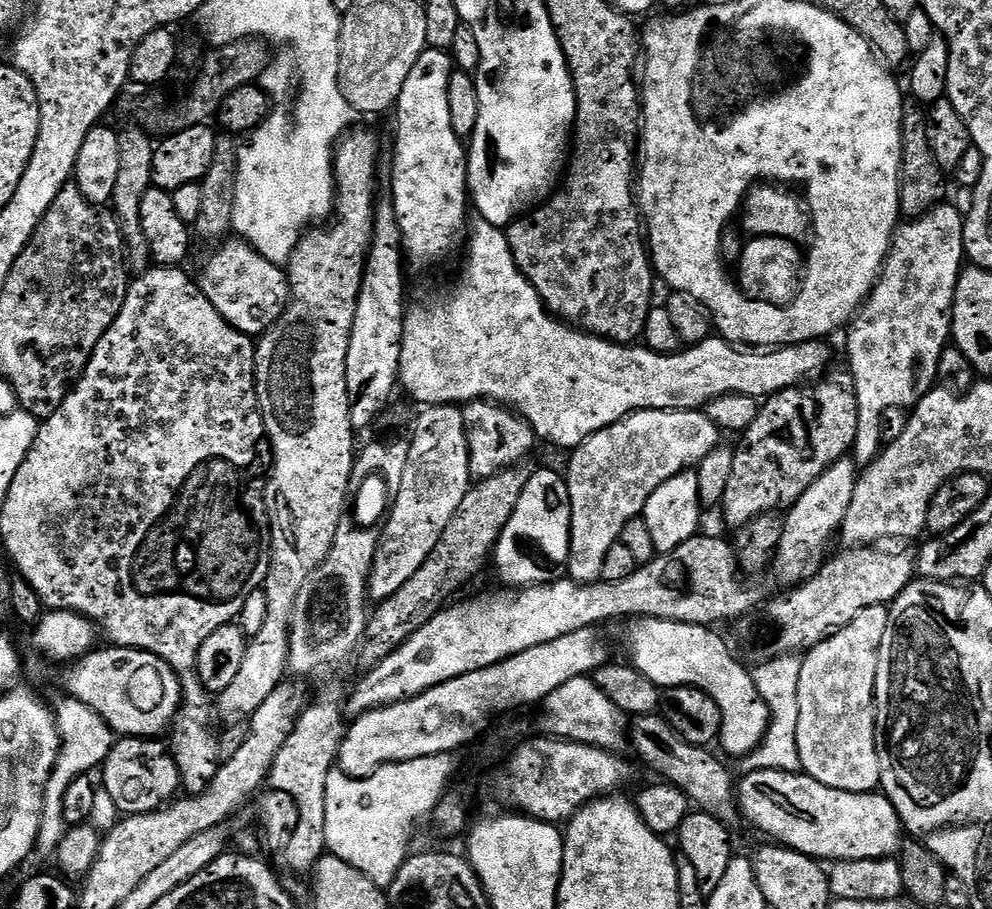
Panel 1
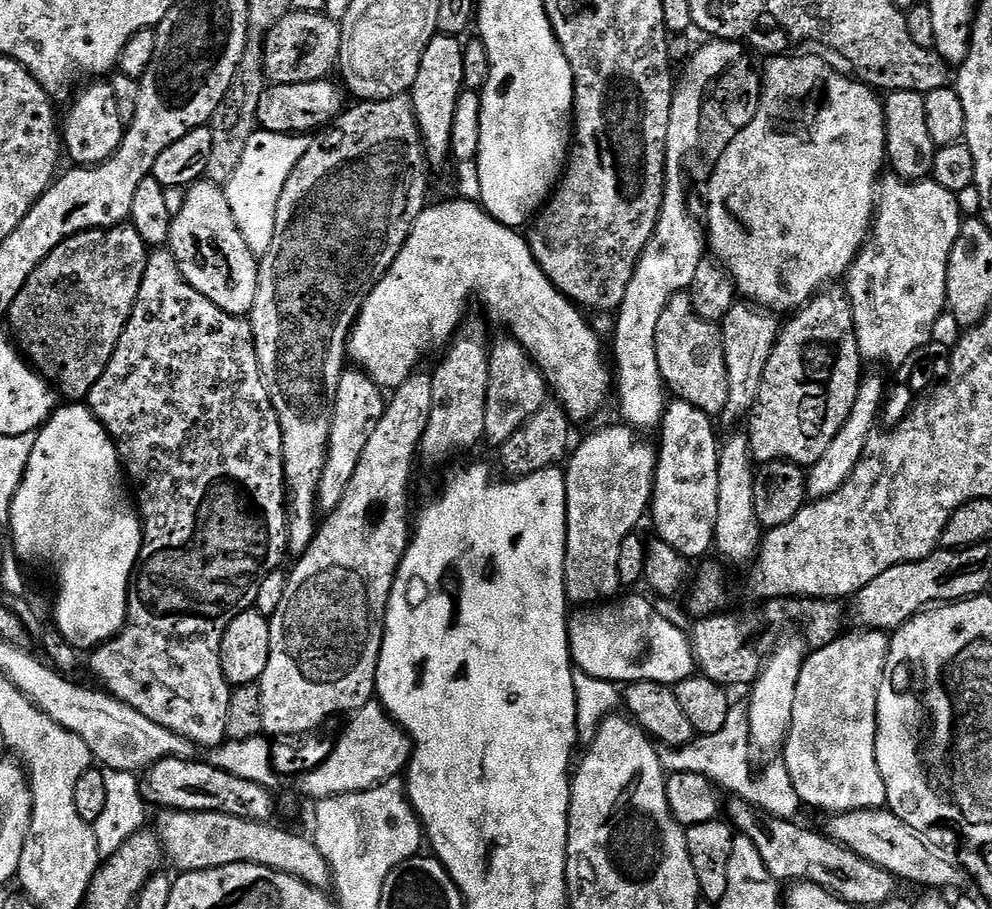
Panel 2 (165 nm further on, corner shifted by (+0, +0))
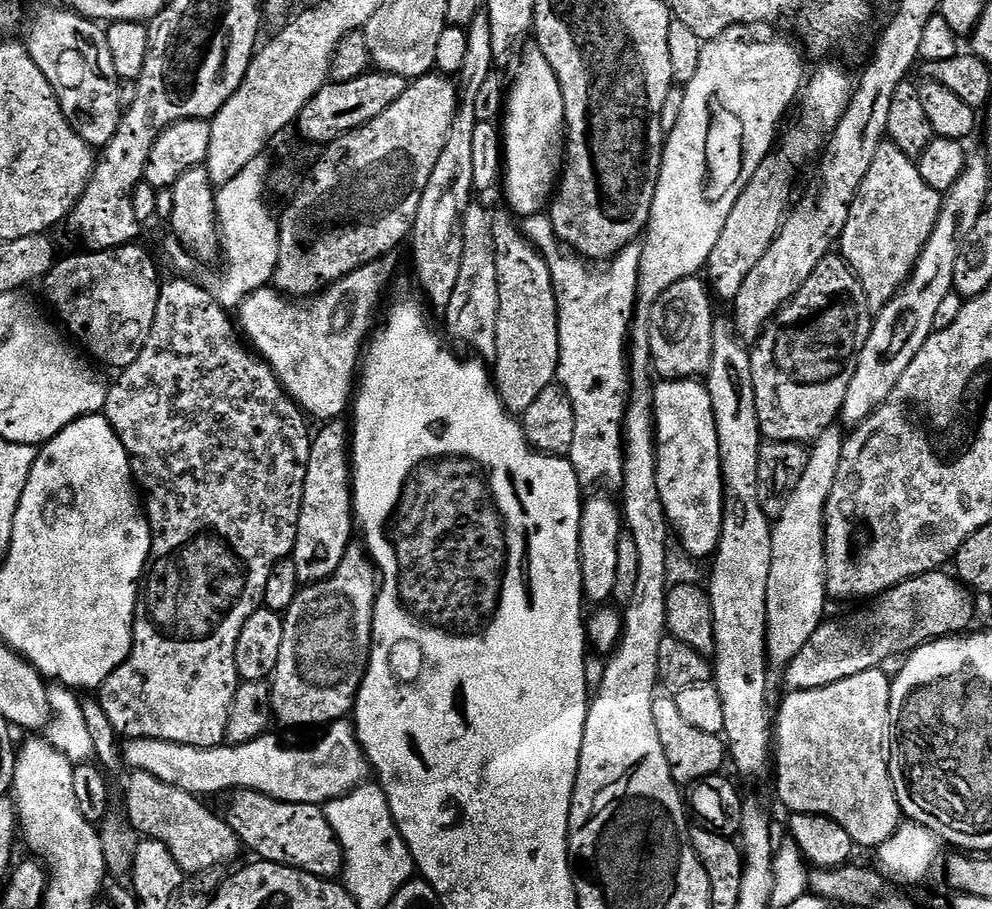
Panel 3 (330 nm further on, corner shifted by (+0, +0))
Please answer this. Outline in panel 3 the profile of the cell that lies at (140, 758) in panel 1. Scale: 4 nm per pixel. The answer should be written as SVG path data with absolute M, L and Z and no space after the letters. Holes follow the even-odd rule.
M236 790L231 793L226 819L236 832L241 845L253 852L253 857L269 864L281 864L319 876L321 880L332 880L342 872L340 843L319 804L282 802L261 792Z

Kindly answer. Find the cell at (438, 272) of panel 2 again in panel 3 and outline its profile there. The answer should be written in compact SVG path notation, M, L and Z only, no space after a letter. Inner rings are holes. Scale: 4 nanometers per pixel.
M381 258L354 270L311 298L289 299L275 287L265 286L249 292L240 303L239 331L248 335L247 343L272 368L280 387L309 417L331 422L349 411L362 364L362 349L373 331L372 319L384 283L395 272L392 258Z

